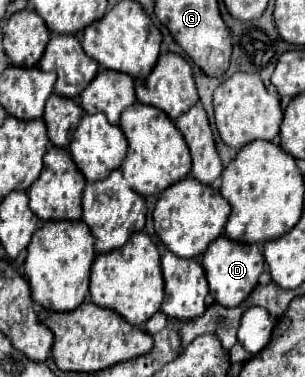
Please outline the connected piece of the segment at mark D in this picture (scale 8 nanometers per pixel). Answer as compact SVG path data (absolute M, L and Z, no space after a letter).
M220 236L204 252L202 266L206 270L210 294L216 298L216 302L224 308L234 308L258 286L258 276L264 272L264 256L258 244L238 244L236 240Z

